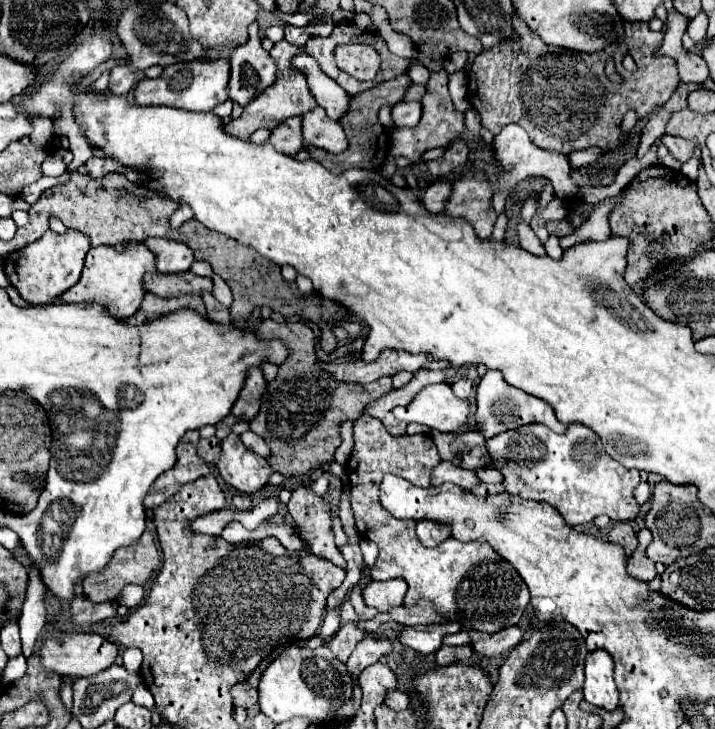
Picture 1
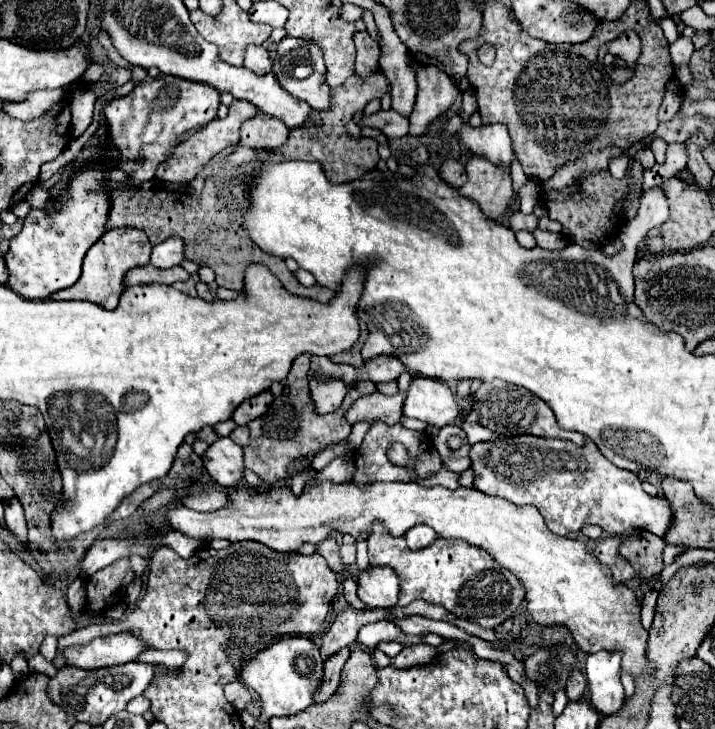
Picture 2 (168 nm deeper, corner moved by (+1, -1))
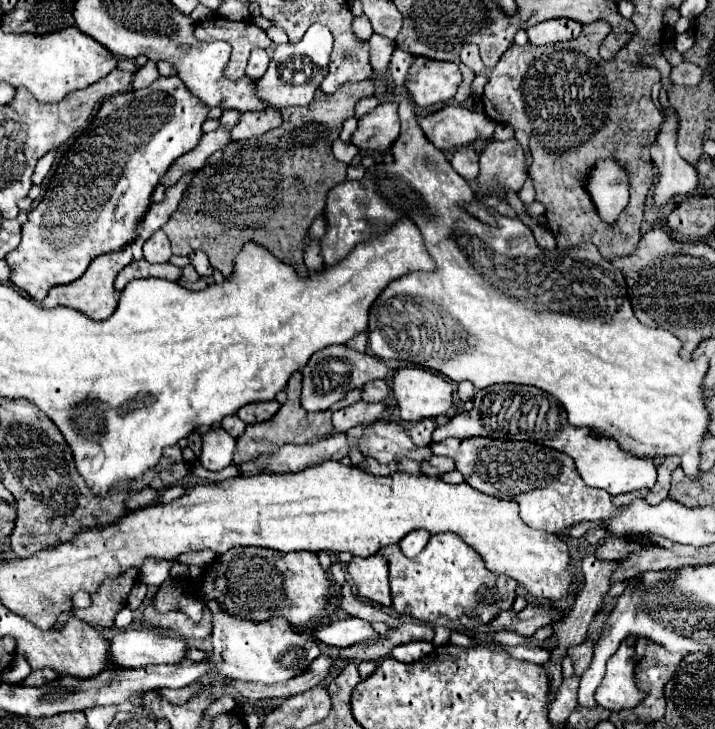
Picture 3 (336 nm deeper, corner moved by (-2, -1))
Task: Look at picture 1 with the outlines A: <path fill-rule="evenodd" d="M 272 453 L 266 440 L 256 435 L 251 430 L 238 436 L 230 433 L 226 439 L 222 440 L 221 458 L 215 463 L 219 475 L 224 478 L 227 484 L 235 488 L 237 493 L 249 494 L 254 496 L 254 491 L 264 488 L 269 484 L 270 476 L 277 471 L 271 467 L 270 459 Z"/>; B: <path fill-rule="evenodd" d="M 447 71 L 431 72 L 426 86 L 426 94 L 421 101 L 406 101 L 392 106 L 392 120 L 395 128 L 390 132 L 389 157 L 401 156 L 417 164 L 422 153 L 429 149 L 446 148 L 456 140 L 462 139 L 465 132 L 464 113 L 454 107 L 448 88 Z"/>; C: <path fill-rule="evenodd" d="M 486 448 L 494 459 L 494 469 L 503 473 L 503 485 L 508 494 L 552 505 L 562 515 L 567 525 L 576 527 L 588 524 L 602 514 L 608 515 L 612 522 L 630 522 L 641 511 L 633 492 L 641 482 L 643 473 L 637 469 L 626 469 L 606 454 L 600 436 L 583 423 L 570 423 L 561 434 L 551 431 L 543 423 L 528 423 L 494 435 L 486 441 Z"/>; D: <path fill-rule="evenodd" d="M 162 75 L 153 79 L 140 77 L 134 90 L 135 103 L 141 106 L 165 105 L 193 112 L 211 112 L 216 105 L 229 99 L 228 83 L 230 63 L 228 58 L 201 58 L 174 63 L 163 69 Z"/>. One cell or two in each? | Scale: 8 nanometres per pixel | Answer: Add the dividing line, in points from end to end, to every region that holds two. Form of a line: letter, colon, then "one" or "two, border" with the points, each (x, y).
A: two, border (240, 436), (241, 442), (246, 447), (266, 460)
B: two, border (421, 101), (421, 117), (415, 125), (395, 127)
C: one
D: one

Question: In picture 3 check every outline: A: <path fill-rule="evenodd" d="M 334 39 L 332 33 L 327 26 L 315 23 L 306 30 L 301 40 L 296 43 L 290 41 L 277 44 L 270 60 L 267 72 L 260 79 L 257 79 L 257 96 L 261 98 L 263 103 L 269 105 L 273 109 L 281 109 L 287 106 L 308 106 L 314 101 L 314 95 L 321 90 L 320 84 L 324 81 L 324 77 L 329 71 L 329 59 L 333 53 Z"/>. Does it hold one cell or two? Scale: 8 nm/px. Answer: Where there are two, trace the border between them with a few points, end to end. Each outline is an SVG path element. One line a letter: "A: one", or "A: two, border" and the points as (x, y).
A: one

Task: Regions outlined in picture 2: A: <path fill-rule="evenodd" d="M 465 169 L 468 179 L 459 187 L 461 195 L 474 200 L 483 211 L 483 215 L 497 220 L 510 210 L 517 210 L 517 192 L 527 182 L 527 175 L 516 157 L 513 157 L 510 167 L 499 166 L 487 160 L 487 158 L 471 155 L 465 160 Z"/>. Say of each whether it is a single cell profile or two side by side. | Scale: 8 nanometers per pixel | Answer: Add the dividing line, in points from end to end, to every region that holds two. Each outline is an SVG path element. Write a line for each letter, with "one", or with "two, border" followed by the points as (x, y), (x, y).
A: two, border (510, 167), (510, 180), (513, 192), (509, 201), (509, 210)

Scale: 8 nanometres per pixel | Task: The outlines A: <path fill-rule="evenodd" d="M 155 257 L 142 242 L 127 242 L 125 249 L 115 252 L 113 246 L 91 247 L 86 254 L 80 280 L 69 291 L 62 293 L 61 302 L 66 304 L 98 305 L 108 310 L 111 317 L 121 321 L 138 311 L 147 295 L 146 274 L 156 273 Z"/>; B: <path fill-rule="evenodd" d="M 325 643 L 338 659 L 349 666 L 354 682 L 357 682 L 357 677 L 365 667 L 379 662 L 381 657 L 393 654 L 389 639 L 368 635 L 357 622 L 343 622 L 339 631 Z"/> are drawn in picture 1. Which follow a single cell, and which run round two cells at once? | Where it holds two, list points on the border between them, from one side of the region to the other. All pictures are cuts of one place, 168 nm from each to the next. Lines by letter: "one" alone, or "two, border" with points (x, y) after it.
A: one
B: two, border (367, 635), (355, 645), (346, 662)

